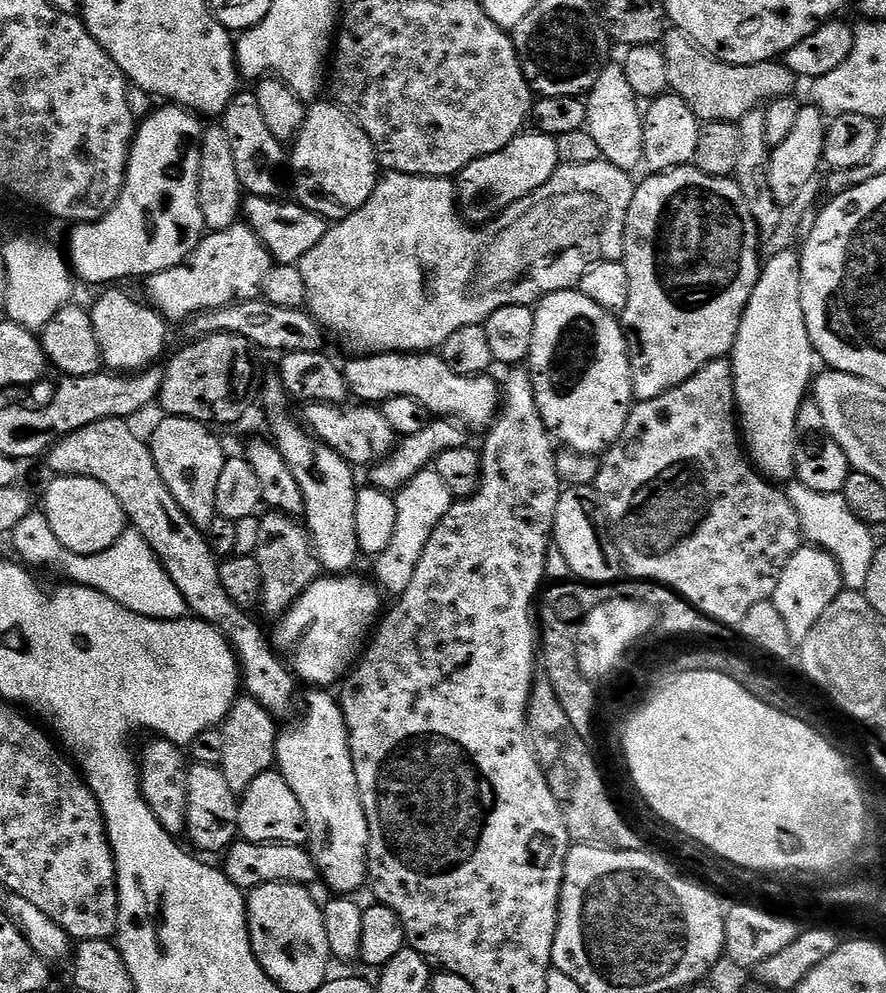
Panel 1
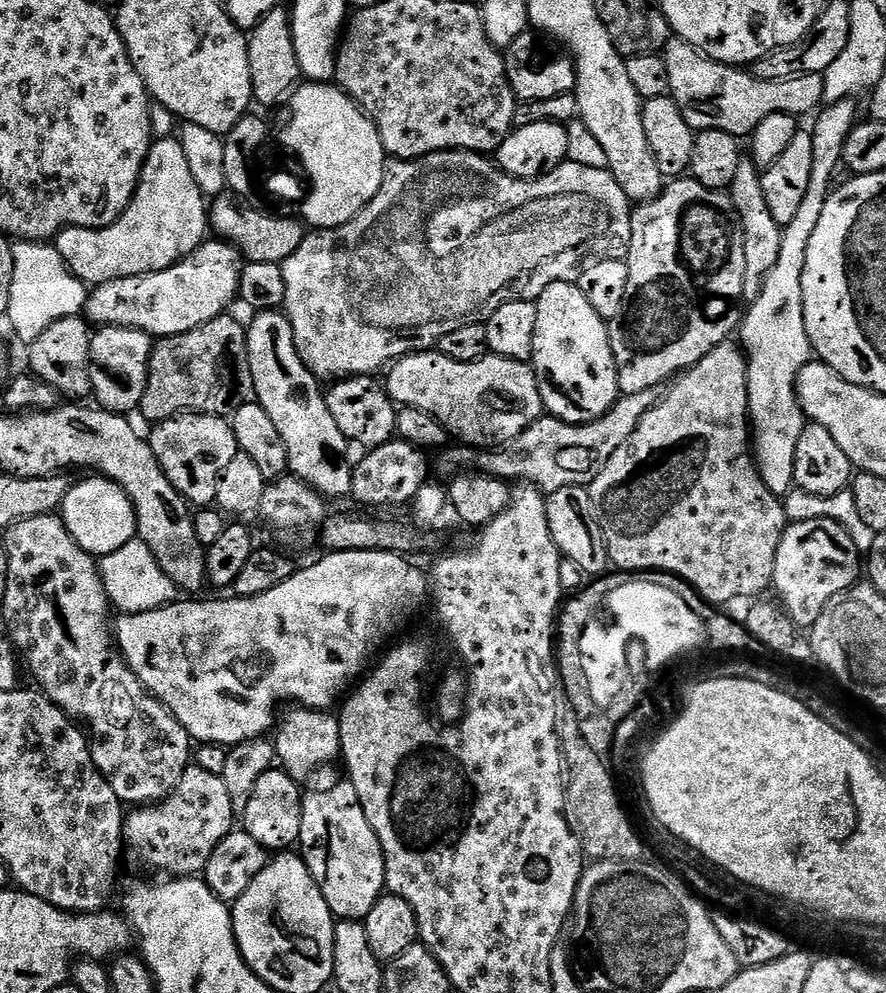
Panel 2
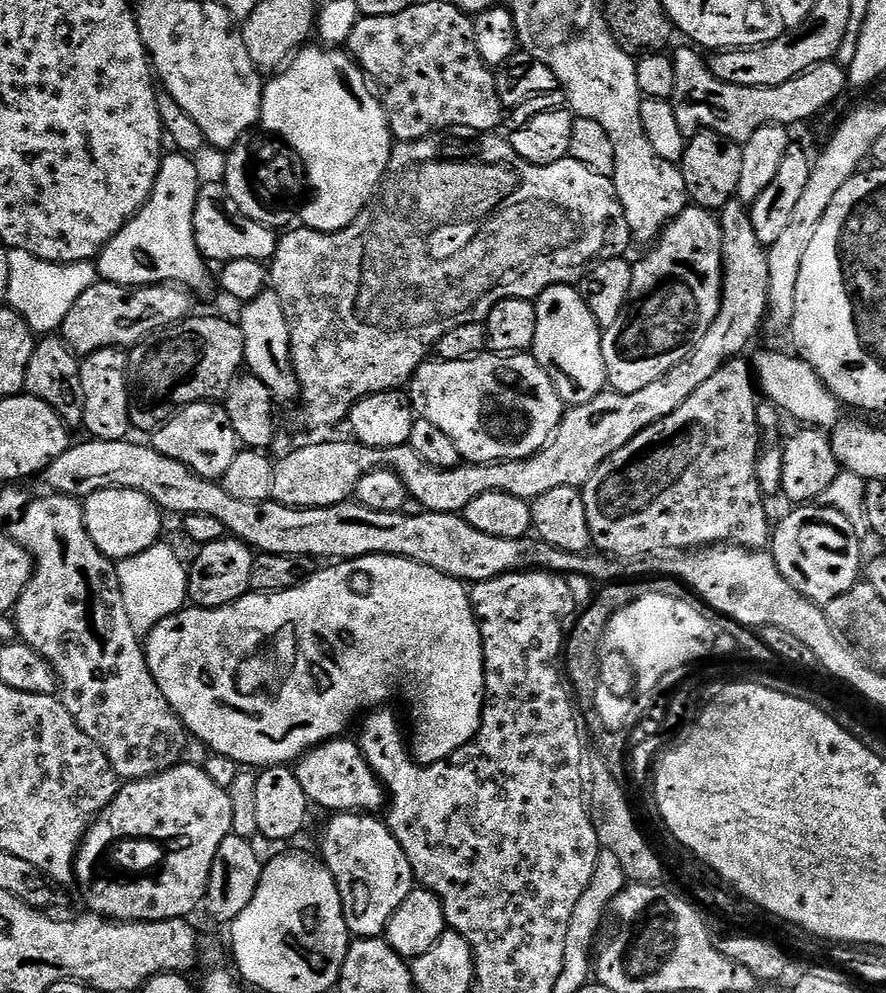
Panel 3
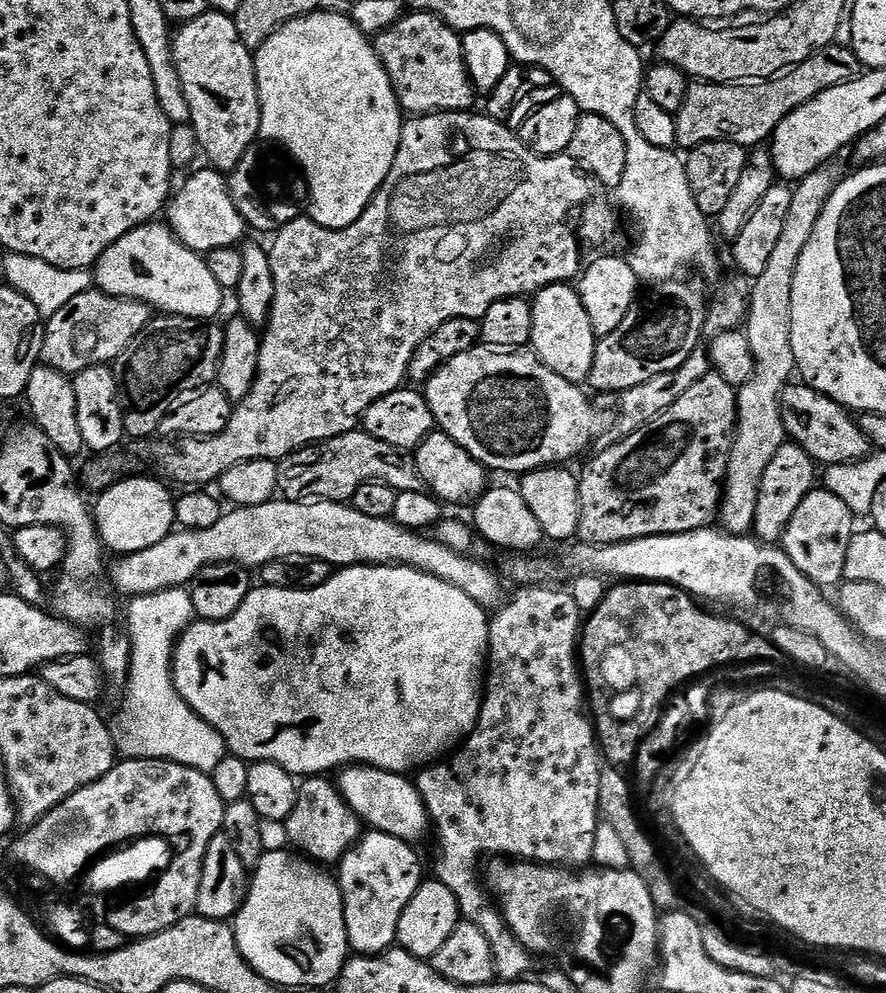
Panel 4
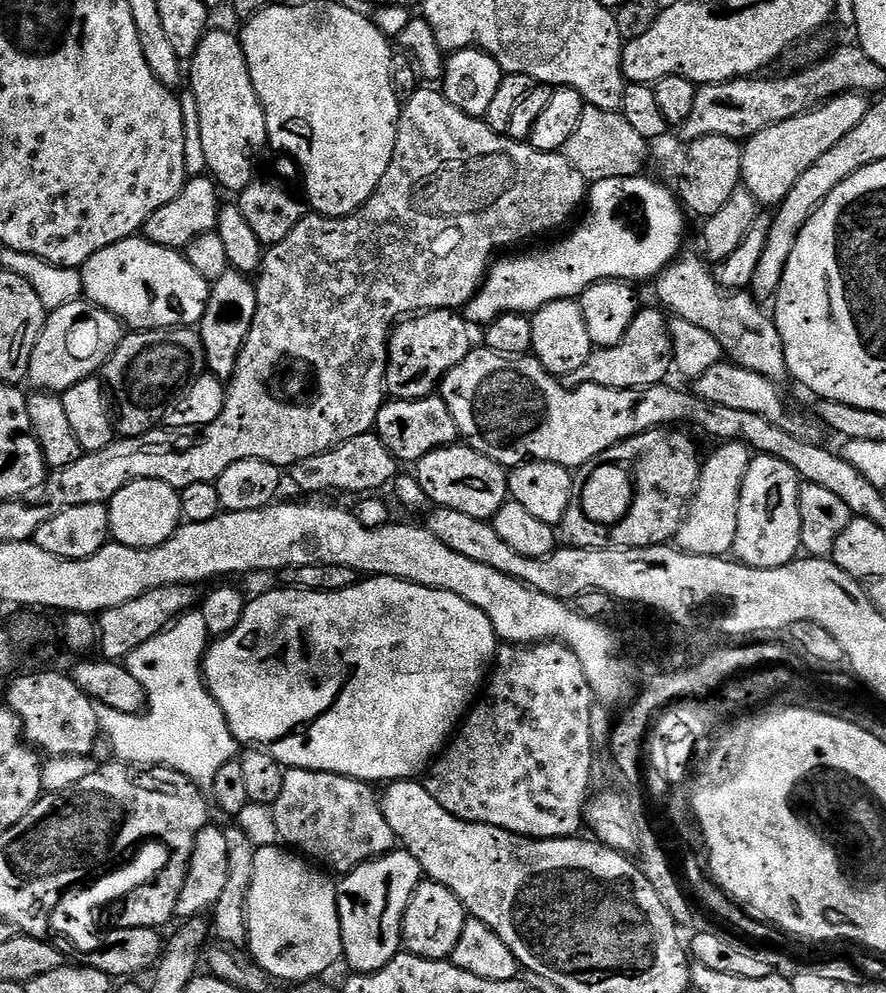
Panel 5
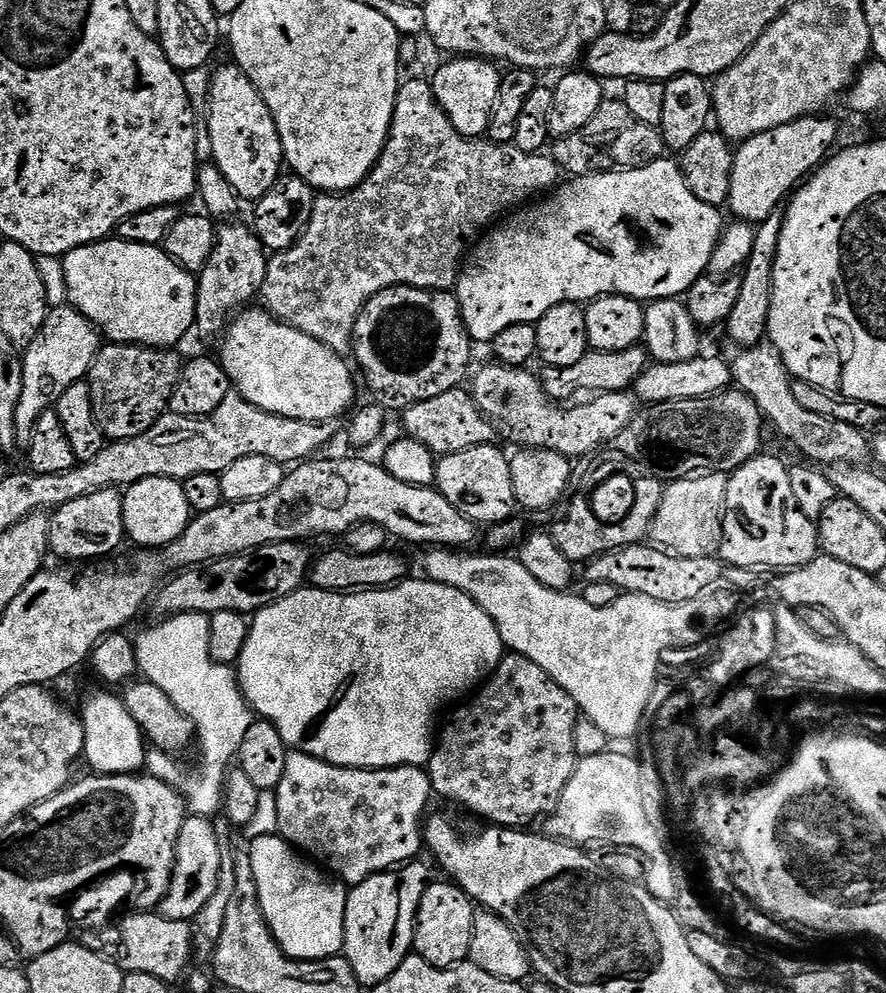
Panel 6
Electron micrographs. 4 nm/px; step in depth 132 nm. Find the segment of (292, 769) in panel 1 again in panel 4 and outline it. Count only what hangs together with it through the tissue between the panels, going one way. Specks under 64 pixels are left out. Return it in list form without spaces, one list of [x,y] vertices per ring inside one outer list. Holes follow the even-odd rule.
[[[368,830],[360,843],[344,855],[338,865],[338,883],[344,899],[344,921],[348,947],[353,953],[379,956],[396,944],[398,918],[406,910],[406,902],[414,898],[422,883],[417,849],[390,834]]]

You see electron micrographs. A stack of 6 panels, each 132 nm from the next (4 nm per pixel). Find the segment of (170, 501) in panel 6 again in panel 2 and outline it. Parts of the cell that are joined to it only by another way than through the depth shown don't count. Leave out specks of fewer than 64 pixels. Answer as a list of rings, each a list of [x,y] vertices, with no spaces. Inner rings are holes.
[[[99,474],[89,475],[89,480],[73,483],[62,505],[62,519],[66,530],[92,557],[109,556],[114,550],[122,550],[126,542],[137,539],[136,511],[130,498],[115,482],[105,480]]]

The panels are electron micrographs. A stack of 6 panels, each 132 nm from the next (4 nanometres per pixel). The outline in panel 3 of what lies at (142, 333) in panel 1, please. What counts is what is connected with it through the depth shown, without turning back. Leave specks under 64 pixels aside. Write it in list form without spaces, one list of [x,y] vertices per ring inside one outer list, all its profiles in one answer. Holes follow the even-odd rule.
[[[103,348],[80,360],[82,398],[86,398],[83,431],[94,440],[122,440],[129,435],[132,419],[128,409],[128,358],[127,351]]]

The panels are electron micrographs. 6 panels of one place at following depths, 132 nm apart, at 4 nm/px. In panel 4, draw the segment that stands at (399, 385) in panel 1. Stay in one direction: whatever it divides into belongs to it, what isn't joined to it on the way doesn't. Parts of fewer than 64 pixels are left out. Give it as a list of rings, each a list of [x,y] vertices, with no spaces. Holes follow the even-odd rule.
[[[487,346],[471,348],[442,365],[426,381],[422,391],[436,419],[437,429],[458,442],[466,454],[493,473],[523,474],[533,472],[535,468],[572,462],[568,460],[574,459],[592,440],[596,412],[588,401],[589,393],[554,374],[554,370],[547,368],[528,350],[493,350]]]

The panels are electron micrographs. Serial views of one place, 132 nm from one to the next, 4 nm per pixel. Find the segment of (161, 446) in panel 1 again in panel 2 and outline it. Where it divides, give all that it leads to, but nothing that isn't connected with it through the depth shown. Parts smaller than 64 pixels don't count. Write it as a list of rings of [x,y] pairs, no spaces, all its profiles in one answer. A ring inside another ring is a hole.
[[[185,414],[161,420],[150,443],[168,481],[189,505],[204,510],[216,503],[216,483],[238,451],[231,423],[223,416]]]

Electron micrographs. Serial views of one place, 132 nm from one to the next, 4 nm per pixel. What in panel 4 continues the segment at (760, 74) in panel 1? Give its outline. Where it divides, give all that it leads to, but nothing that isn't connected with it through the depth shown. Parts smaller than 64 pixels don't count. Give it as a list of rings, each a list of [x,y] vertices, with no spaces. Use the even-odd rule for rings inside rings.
[[[837,42],[810,54],[806,62],[798,62],[789,68],[787,72],[773,76],[771,80],[759,82],[741,82],[739,84],[710,84],[707,82],[689,83],[686,90],[686,102],[674,113],[676,118],[676,142],[684,150],[697,148],[702,142],[714,142],[715,140],[729,140],[743,148],[752,150],[763,145],[772,137],[776,127],[798,106],[810,102],[810,98],[818,98],[822,90],[830,90],[830,86],[842,86],[842,82],[850,82],[858,78],[862,71],[860,59],[852,53],[851,47],[842,46]]]

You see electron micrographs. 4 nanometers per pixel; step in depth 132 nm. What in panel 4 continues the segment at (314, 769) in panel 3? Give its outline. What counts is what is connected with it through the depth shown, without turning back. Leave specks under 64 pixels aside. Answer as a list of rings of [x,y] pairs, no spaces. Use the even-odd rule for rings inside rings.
[[[354,764],[339,773],[338,787],[342,798],[358,814],[361,825],[369,829],[390,834],[408,844],[419,845],[424,835],[429,835],[430,821],[424,799],[415,783],[407,775],[387,772],[381,768],[371,768],[368,764]]]

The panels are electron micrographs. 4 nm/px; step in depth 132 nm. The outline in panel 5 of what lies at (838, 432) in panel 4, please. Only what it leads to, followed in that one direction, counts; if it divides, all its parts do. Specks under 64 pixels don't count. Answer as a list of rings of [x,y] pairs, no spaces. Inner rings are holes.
[[[721,362],[706,370],[706,374],[695,377],[695,395],[699,396],[706,404],[714,406],[726,406],[730,410],[746,410],[746,414],[758,414],[774,426],[782,426],[786,434],[794,434],[802,442],[820,444],[823,441],[825,429],[821,421],[815,415],[799,416],[796,412],[788,409],[784,396],[780,393],[781,385],[775,380],[767,380],[762,374],[758,374],[749,368],[742,368],[739,364]],[[821,428],[821,429],[820,429]],[[824,431],[824,432],[823,432]]]

